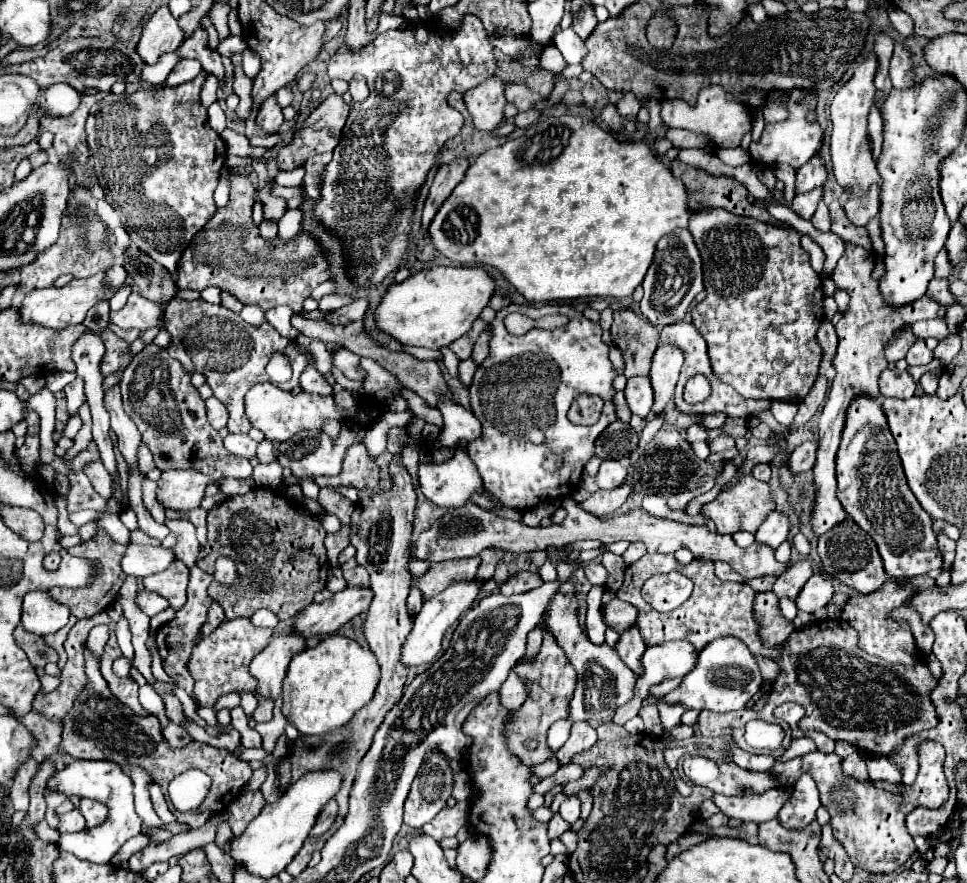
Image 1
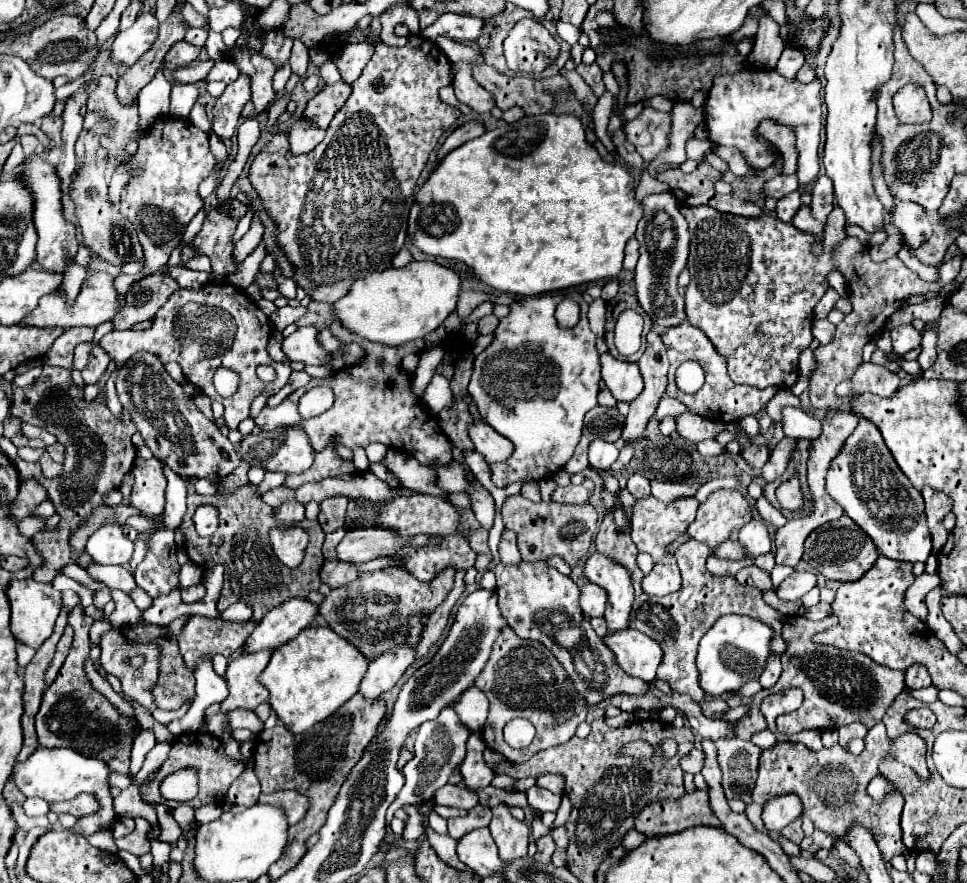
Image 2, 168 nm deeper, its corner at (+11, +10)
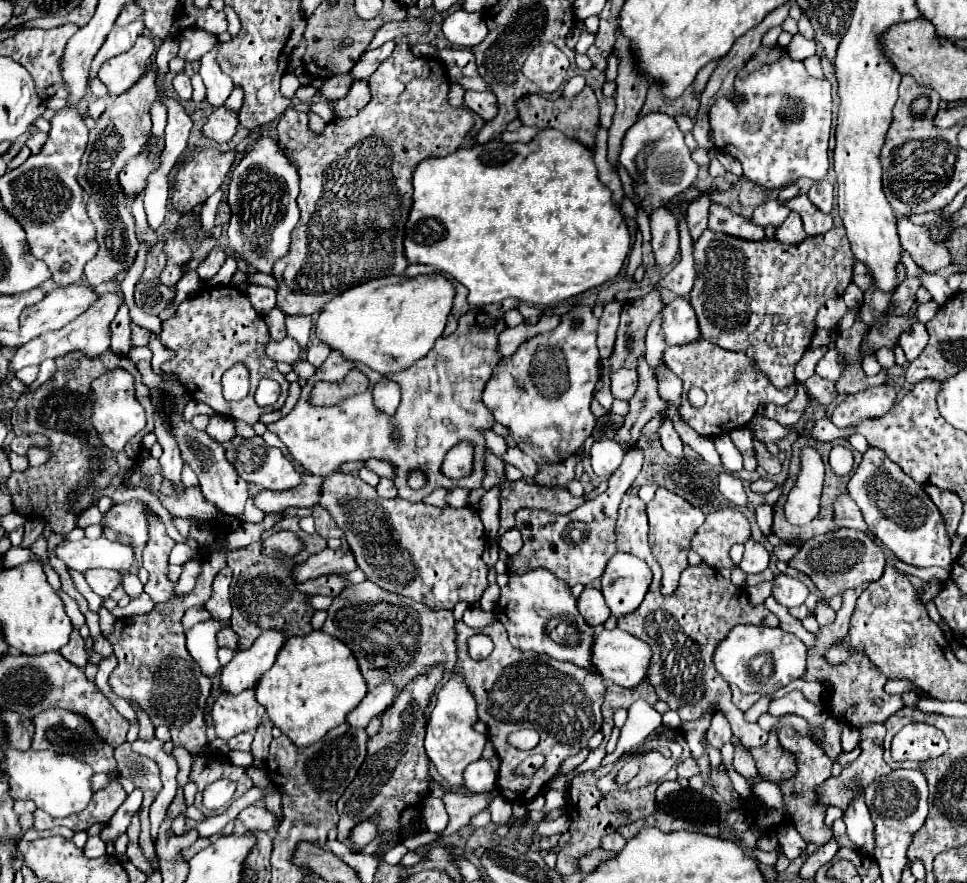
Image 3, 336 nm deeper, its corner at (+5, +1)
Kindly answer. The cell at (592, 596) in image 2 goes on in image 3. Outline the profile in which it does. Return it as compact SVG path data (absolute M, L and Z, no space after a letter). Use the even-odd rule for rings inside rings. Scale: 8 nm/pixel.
M584 588L578 598L578 608L590 626L600 626L610 618L610 610L604 602L604 596L596 588Z

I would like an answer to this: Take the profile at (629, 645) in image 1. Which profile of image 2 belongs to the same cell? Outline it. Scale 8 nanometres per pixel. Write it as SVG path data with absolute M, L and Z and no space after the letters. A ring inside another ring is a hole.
M592 553L586 559L584 575L588 581L600 585L608 593L606 601L606 621L608 631L620 631L628 627L632 601L634 601L634 587L632 587L632 573L602 553Z

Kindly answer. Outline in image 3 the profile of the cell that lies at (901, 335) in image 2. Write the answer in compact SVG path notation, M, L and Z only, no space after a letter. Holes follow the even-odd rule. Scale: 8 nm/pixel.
M920 322L912 324L908 330L904 330L900 334L900 346L902 346L908 362L916 360L922 354L926 342L928 342L928 332L926 332L926 326Z

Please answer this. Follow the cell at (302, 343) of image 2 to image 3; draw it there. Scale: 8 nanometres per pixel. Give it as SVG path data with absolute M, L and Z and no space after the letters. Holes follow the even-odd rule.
M288 336L282 342L272 342L270 340L266 352L276 362L294 364L294 362L300 362L302 360L302 346L294 338L288 338Z

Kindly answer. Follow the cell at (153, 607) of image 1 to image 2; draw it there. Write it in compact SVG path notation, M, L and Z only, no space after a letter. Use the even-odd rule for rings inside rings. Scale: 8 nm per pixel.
M94 563L94 565L90 565L86 571L88 571L88 575L90 575L94 581L98 581L98 583L110 587L110 589L122 589L124 593L130 593L130 591L136 587L136 581L134 581L132 573L126 571L124 567L96 565L96 563Z

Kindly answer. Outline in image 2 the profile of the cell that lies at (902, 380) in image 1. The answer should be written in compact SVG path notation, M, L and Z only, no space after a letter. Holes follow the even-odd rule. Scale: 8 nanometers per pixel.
M862 363L850 379L842 381L836 387L836 395L848 397L848 395L874 393L878 397L890 397L898 389L898 383L900 383L898 375L888 371L886 367L874 363Z

